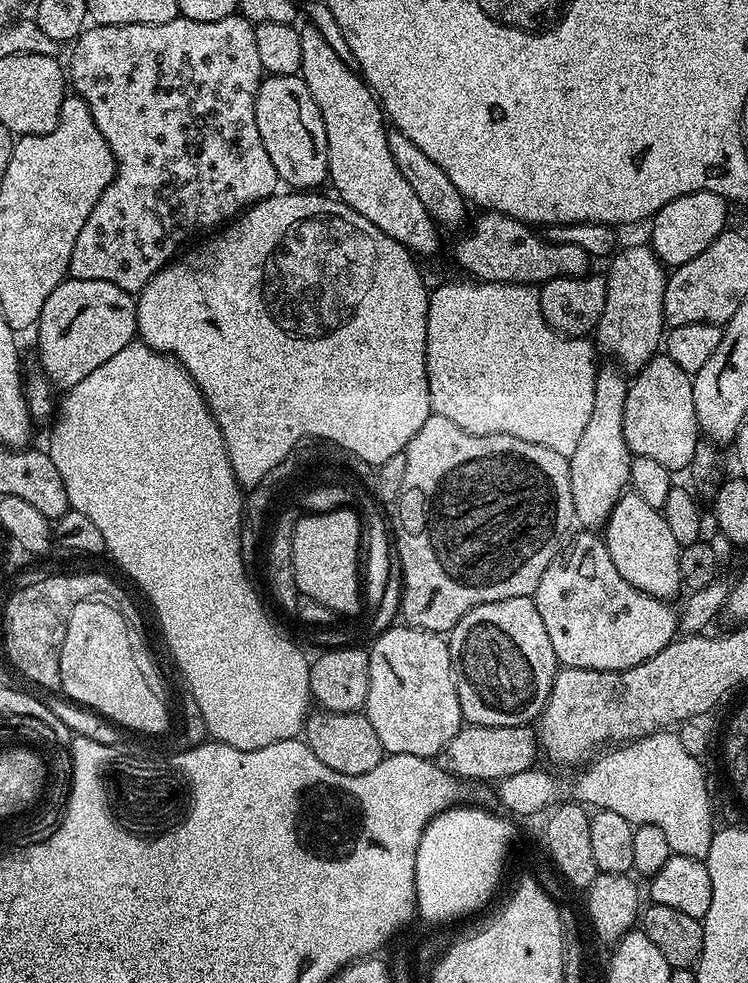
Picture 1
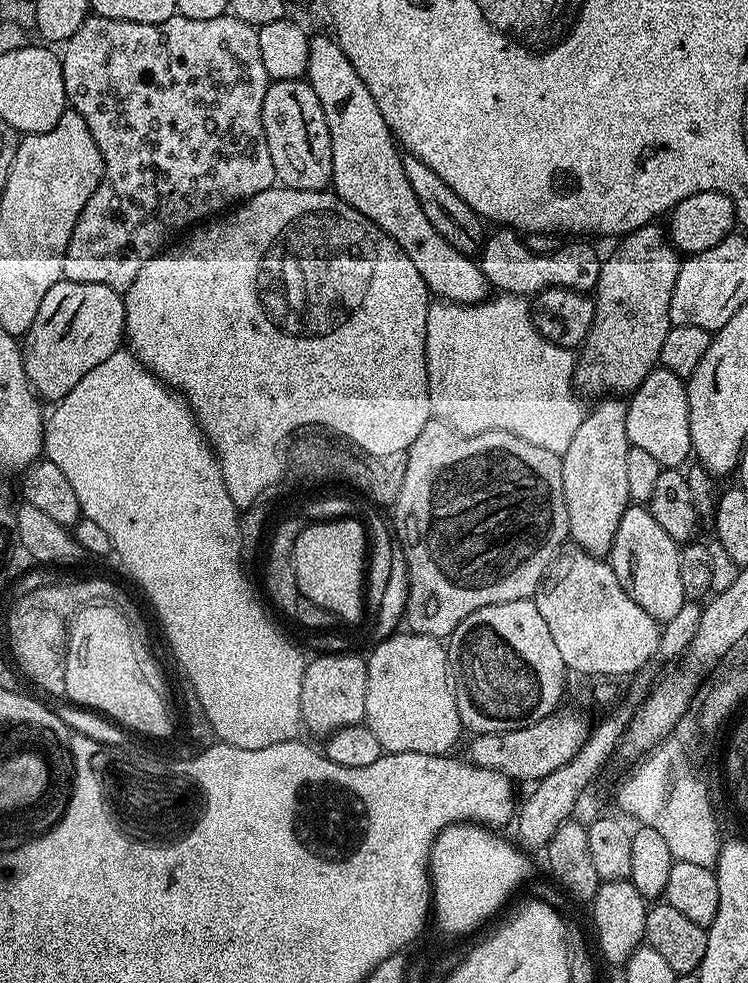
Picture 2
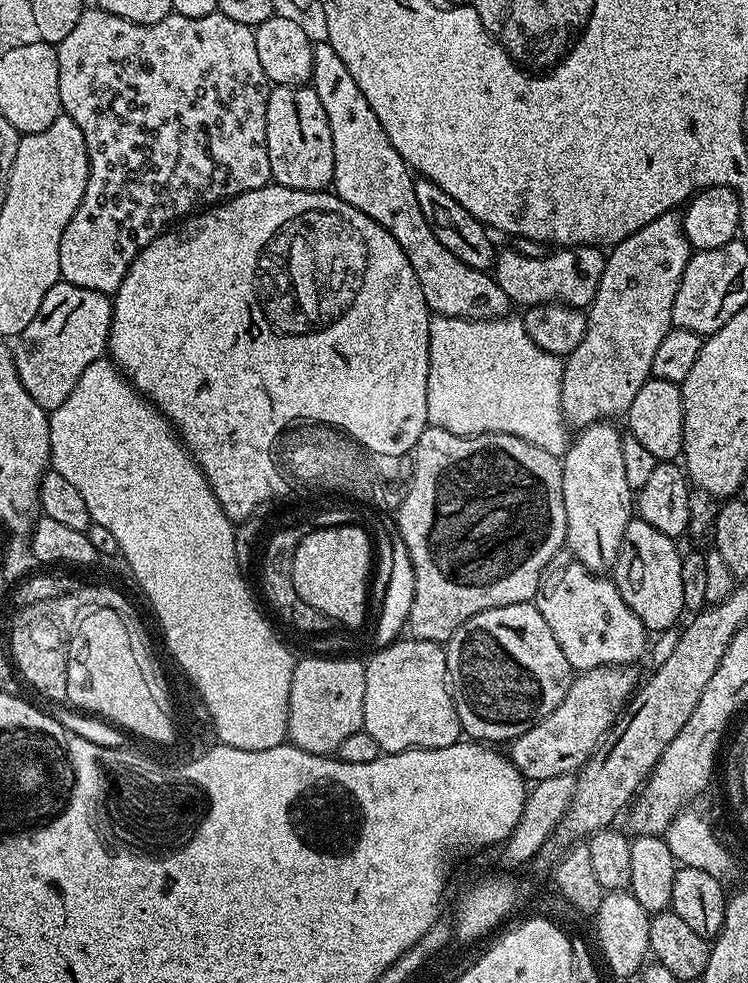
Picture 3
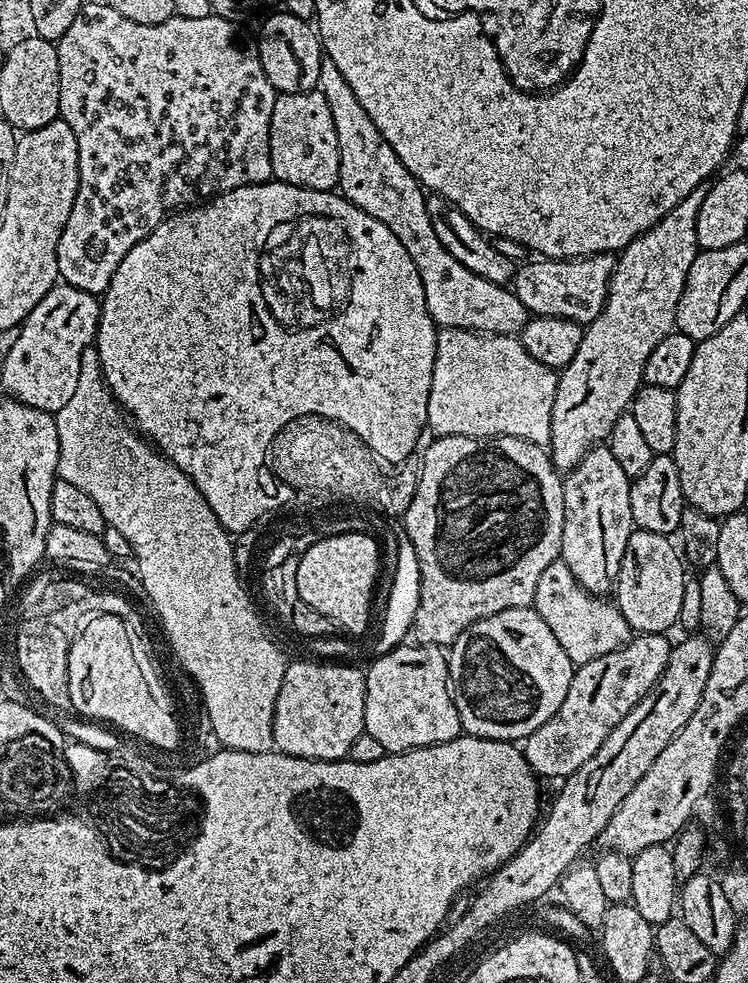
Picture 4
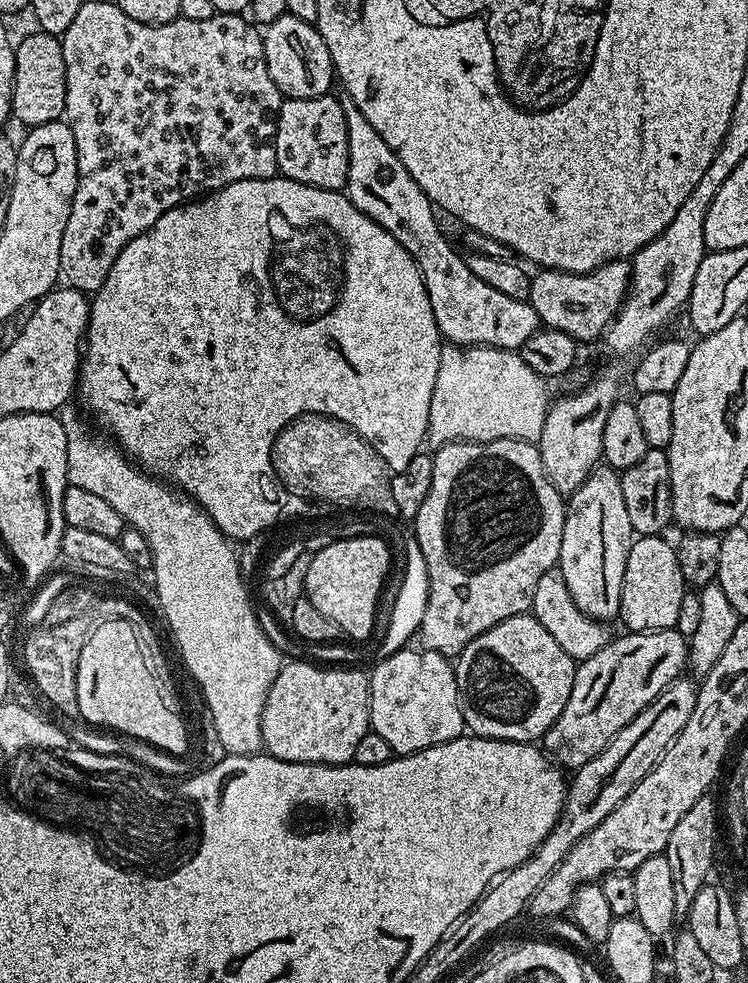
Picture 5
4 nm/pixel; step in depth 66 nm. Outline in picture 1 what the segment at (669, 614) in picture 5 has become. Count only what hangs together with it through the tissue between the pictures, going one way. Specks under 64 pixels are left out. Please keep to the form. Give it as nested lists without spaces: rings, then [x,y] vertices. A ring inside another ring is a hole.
[[[628,490],[621,496],[602,529],[602,539],[610,550],[610,558],[614,558],[614,566],[618,566],[618,574],[639,592],[668,602],[681,590],[679,556],[682,545],[674,538],[670,526],[666,526],[663,511],[638,498],[636,492]]]

